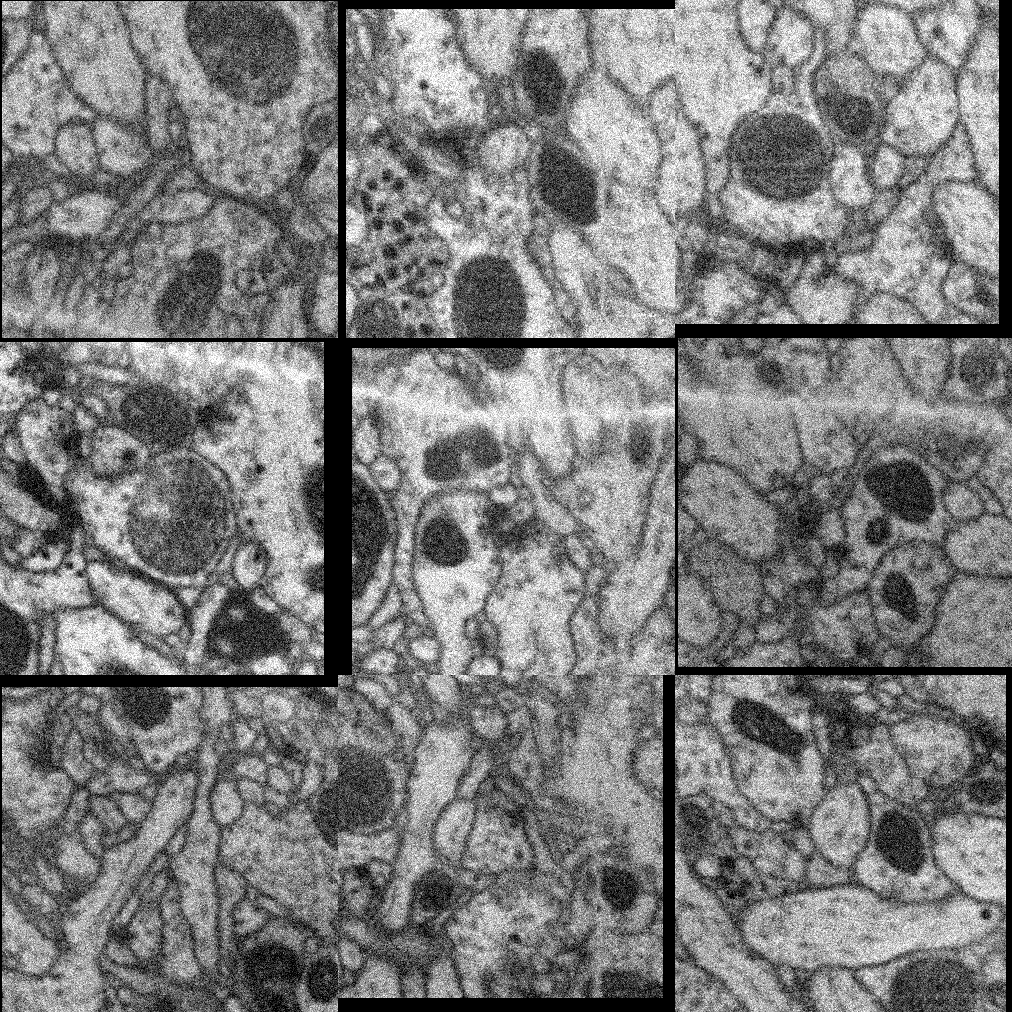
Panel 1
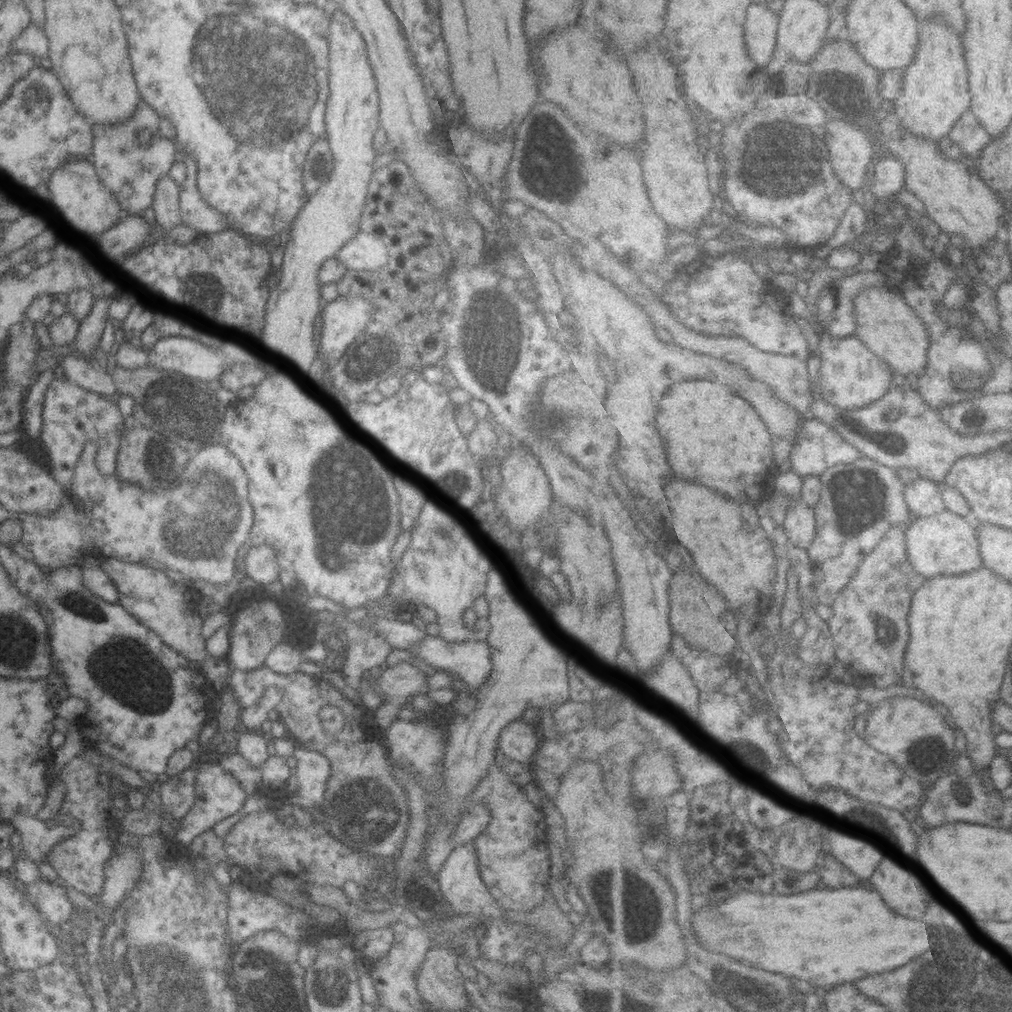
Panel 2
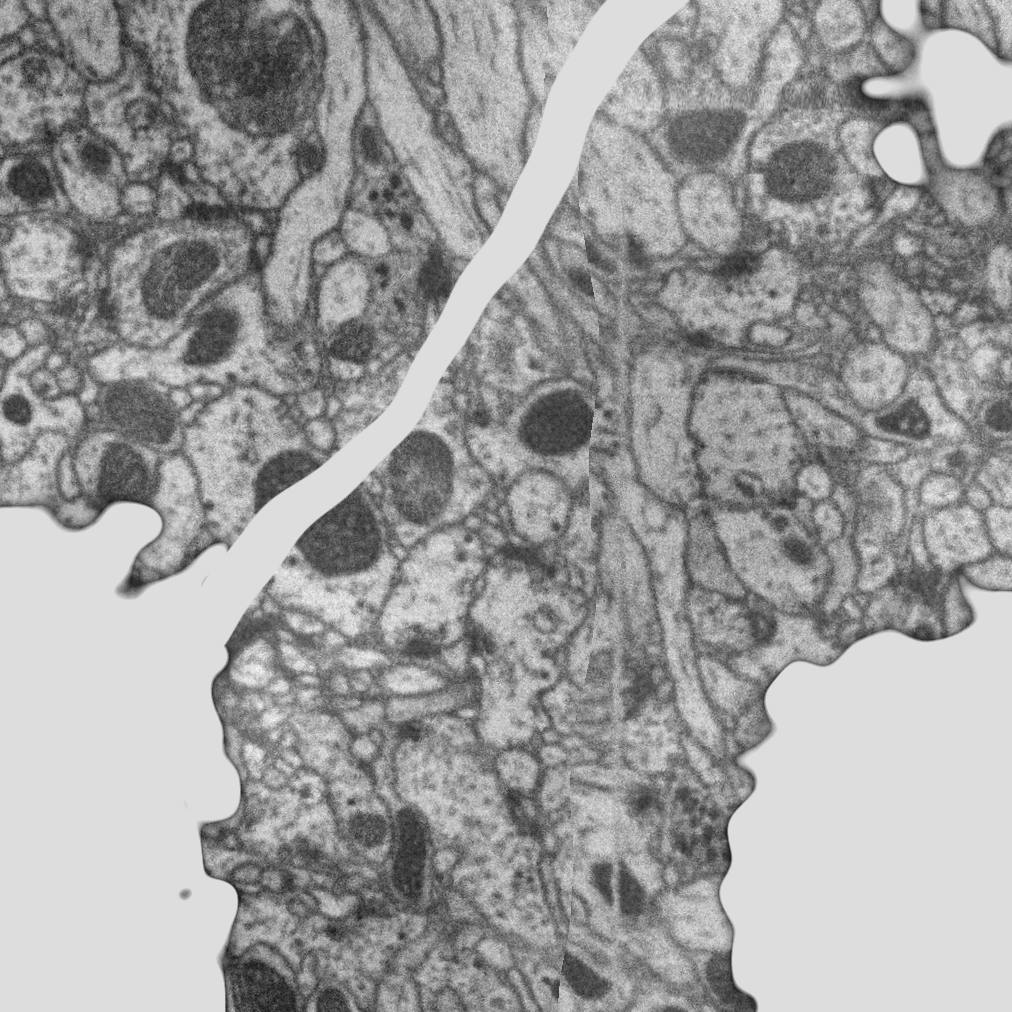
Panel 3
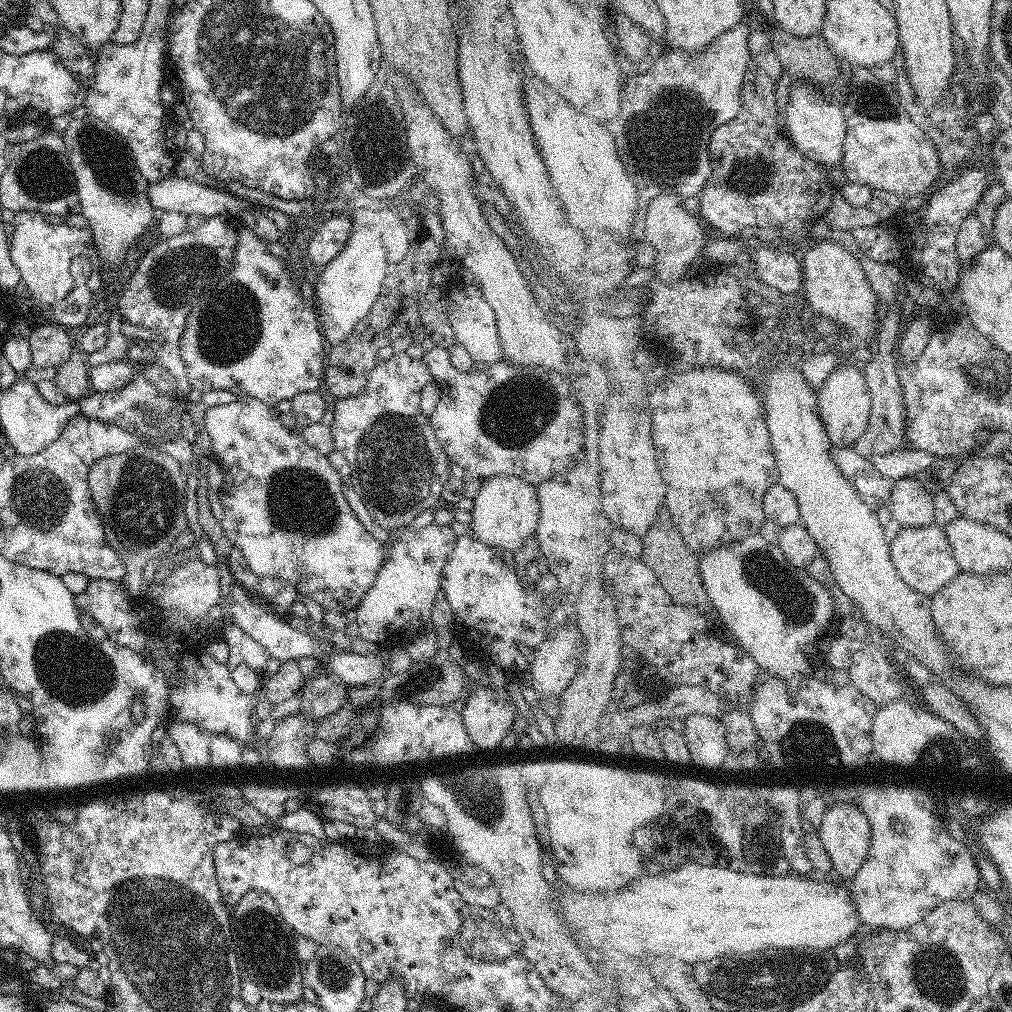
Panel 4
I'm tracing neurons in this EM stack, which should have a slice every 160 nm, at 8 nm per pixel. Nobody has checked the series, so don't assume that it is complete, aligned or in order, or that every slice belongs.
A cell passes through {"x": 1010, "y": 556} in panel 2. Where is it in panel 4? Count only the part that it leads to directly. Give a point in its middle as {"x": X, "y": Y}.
{"x": 980, "y": 548}

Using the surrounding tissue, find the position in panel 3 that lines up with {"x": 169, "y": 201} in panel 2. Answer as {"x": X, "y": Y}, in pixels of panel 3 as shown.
{"x": 162, "y": 175}

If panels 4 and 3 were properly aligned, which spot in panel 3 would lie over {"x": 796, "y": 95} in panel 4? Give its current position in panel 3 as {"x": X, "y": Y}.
{"x": 832, "y": 96}

